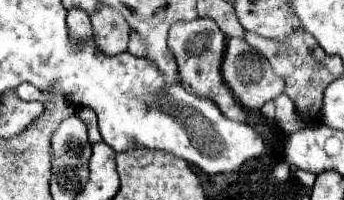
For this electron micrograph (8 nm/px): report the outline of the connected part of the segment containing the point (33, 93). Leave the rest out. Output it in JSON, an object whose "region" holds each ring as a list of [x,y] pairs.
{"region":[[[22,84],[20,88],[16,88],[16,94],[18,94],[18,98],[22,98],[22,100],[38,100],[38,102],[44,102],[46,104],[46,96],[42,94],[42,90],[38,90],[36,86],[32,86],[32,84]]]}

